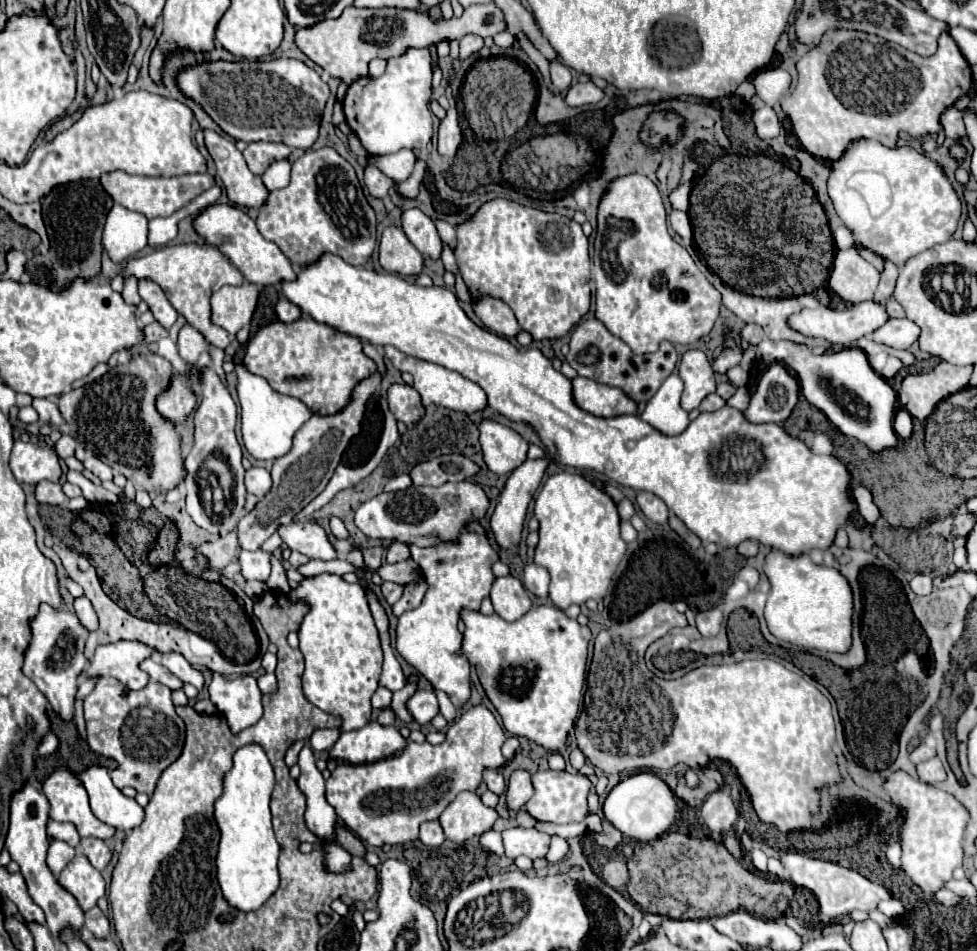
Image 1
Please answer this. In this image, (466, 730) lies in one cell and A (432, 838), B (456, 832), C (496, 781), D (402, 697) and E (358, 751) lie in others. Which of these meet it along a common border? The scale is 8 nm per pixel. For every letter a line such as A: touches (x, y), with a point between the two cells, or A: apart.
A: touches (422, 823)
B: touches (455, 798)
C: touches (490, 768)
D: apart
E: touches (377, 760)

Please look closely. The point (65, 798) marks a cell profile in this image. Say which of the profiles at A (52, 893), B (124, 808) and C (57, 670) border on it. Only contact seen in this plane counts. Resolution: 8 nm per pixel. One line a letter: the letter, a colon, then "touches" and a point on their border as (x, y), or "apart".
A: touches (48, 802)
B: touches (90, 805)
C: apart

